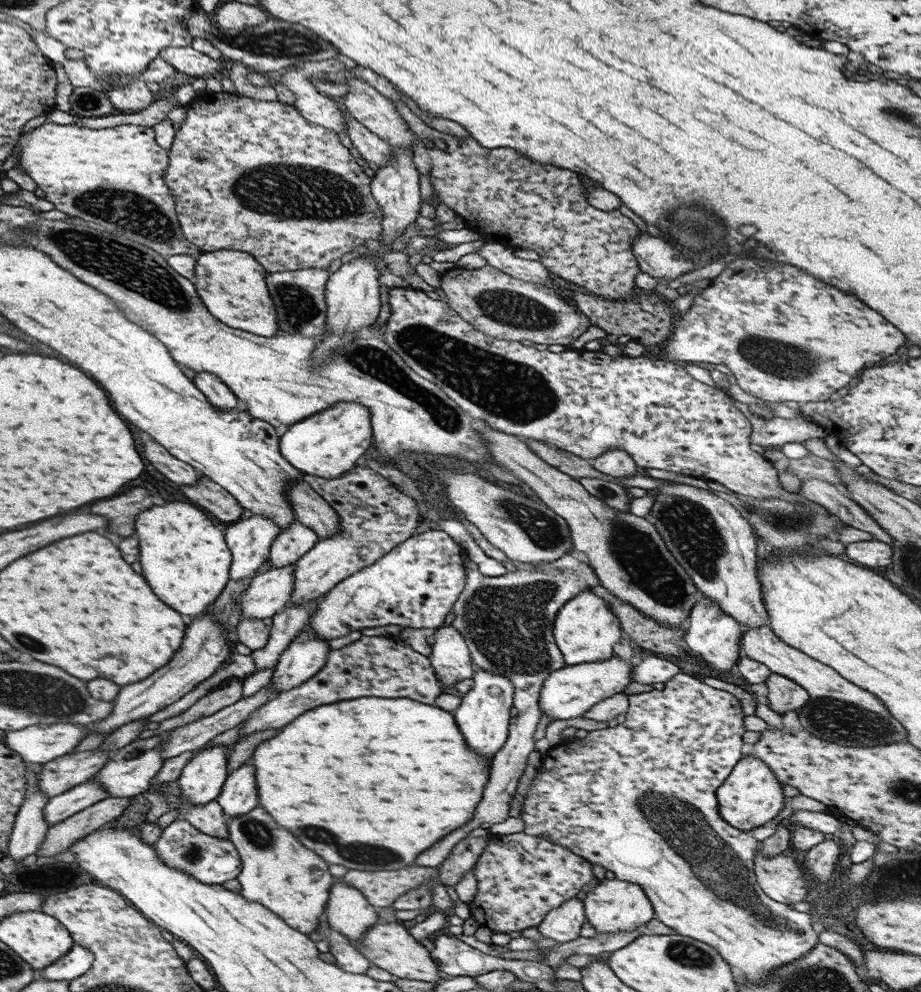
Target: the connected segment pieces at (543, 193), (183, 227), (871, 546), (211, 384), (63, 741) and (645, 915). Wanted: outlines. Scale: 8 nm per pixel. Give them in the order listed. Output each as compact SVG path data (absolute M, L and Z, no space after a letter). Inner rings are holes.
M469 134L457 140L458 145L453 150L433 142L427 145L426 152L431 159L428 173L434 198L460 217L465 228L479 233L484 241L503 244L513 250L534 250L539 254L537 260L549 274L572 282L593 295L617 301L636 294L634 278L640 270L631 243L639 230L633 221L617 209L601 211L589 205L575 172L541 164L507 147L483 148Z
M197 92L195 98L186 106L185 118L175 130L171 147L168 150L168 165L165 170L164 184L173 194L174 211L180 230L187 241L201 252L233 249L249 253L265 270L270 272L294 271L302 268L324 268L332 260L340 258L349 251L362 251L367 238L379 240L381 235L381 210L370 192L370 178L357 165L346 147L339 143L337 133L318 124L305 120L293 105L277 100L265 102L237 93Z
M875 539L851 542L844 545L844 557L854 564L869 568L891 564L891 547Z
M197 372L191 381L205 399L219 411L231 411L237 404L237 398L222 384L217 376L209 372Z
M35 724L4 731L3 744L16 752L27 764L40 765L72 752L87 735L87 725Z
M606 880L597 882L582 900L584 918L595 933L613 935L621 932L632 932L645 927L654 918L653 909L639 886L626 881Z

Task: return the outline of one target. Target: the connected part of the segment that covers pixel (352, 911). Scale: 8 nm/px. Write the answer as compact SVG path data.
M336 880L328 893L324 909L333 936L357 943L366 929L378 923L376 909L355 888Z

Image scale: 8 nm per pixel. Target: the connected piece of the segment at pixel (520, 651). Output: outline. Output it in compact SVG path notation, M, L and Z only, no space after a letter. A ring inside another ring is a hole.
M571 552L552 562L533 564L535 572L517 569L495 577L479 573L475 562L465 554L463 565L466 572L465 586L451 607L453 620L450 624L465 640L474 667L485 672L495 672L513 684L513 706L518 714L509 719L506 741L491 760L489 778L471 820L443 836L437 844L429 846L415 858L415 866L427 869L435 869L442 864L449 850L483 822L491 825L508 817L509 801L527 756L535 746L533 731L540 719L537 704L539 689L550 672L565 666L552 636L555 615L575 594L587 590L587 587L599 585L593 570L573 558Z

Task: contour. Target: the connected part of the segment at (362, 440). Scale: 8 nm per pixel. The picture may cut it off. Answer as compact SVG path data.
M337 403L332 408L309 416L306 420L291 424L287 431L278 438L280 456L293 468L299 469L302 474L325 479L341 476L343 472L347 472L363 460L363 453L367 452L367 448L371 444L369 414L365 410L360 404Z

